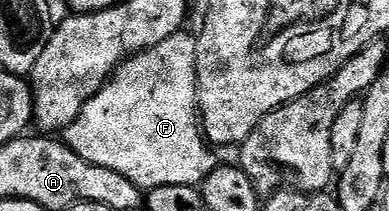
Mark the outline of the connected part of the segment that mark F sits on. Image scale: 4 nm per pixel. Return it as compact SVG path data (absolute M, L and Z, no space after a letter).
M194 34L171 35L161 45L130 56L120 63L106 85L81 109L77 121L65 132L67 146L104 169L113 169L133 181L144 192L161 185L199 187L217 166L216 152L209 146L199 118L199 86L197 85L197 38Z

